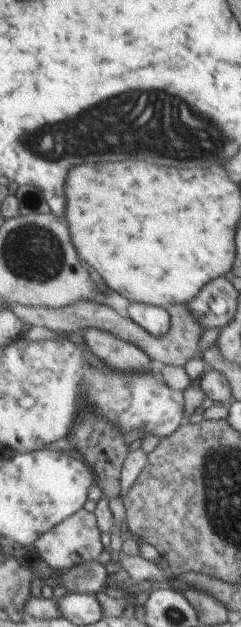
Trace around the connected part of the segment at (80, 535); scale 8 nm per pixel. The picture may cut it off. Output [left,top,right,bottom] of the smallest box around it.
[34,508,103,568]

